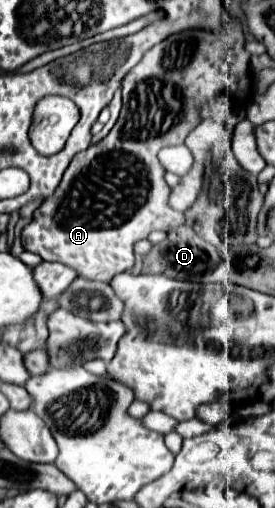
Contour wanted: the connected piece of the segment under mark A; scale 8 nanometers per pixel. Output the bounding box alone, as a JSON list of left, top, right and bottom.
[23,19,253,283]

